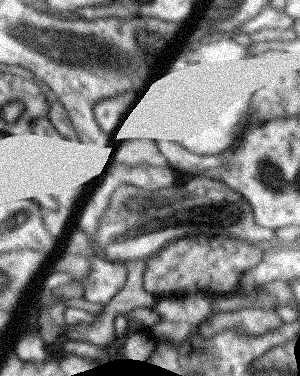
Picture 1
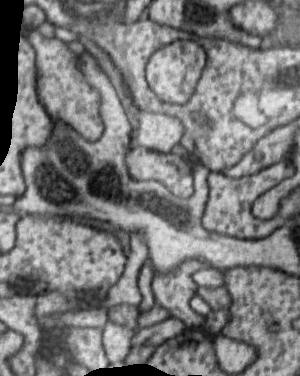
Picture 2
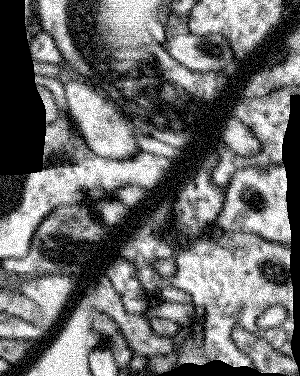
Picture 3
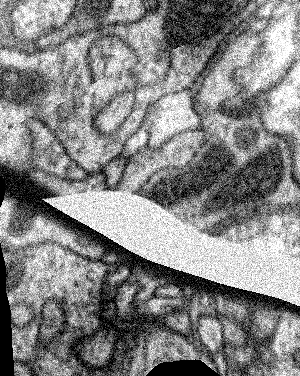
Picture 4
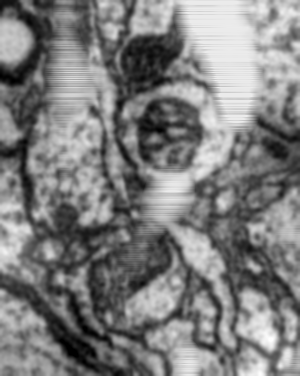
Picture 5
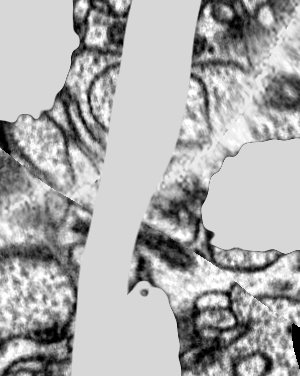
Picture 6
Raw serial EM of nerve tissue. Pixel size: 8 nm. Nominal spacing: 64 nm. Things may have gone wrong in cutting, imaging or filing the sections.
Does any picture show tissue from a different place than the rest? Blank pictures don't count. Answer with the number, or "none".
5

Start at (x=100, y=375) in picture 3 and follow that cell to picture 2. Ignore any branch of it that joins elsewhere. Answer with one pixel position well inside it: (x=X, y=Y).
(x=115, y=340)

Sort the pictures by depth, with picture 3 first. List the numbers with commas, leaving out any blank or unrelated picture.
3, 1, 4, 2, 6

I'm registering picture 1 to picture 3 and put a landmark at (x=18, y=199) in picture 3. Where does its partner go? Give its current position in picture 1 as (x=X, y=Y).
(x=260, y=183)

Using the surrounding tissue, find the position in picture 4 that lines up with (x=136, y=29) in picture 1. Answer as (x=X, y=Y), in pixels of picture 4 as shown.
(x=98, y=44)

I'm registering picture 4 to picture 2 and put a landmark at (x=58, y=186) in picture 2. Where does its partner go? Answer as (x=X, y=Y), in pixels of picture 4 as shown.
(x=261, y=166)

